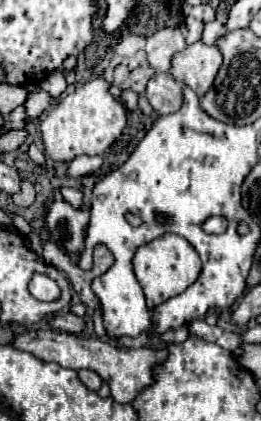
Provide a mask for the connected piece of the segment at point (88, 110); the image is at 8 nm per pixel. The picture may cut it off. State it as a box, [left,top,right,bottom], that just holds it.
[40,78,128,162]

